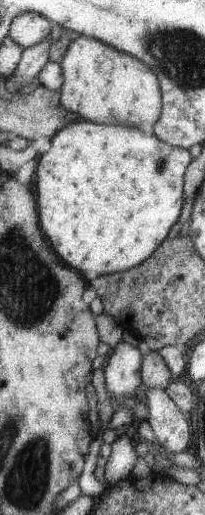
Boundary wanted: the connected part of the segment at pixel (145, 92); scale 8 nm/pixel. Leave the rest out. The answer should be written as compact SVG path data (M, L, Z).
M80 34L69 43L64 57L60 61L64 83L60 92L60 103L64 109L80 115L84 120L106 125L123 125L141 127L142 124L154 125L161 117L163 106L162 91L157 75L152 73L148 65L138 61L129 53L118 51L101 40Z

